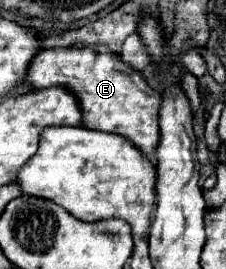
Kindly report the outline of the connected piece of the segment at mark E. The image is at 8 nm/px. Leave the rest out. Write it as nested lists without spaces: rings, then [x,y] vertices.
[[[104,45],[90,47],[42,47],[34,61],[30,61],[30,73],[26,73],[26,83],[32,89],[44,87],[64,87],[68,89],[80,105],[82,127],[94,131],[106,131],[126,137],[136,149],[146,157],[154,157],[160,127],[158,109],[162,103],[162,93],[152,91],[140,73],[126,67],[118,55],[106,51]]]

